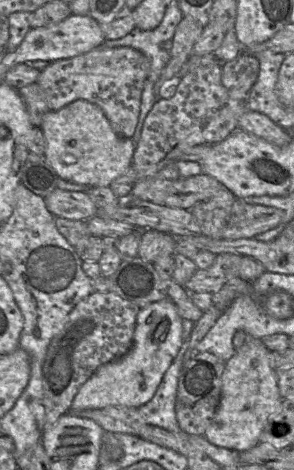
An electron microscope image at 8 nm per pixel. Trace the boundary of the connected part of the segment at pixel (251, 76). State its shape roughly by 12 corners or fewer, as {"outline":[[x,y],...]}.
{"outline":[[244,52],[222,63],[230,97],[246,100],[257,80],[258,59]]}

